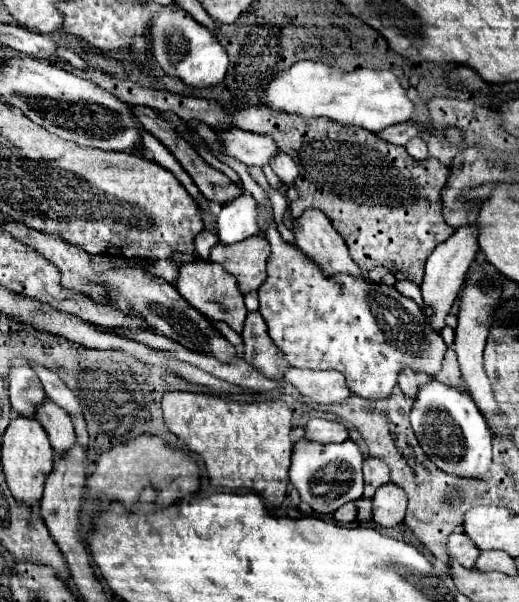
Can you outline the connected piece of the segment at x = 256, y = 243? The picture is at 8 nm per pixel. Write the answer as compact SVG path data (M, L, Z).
M249 237L233 245L217 243L209 257L209 261L217 261L231 275L237 277L241 293L249 293L261 287L261 283L267 279L265 273L267 259L269 247L263 237Z

